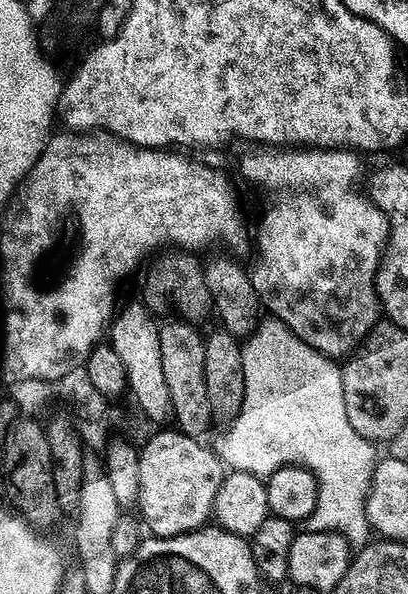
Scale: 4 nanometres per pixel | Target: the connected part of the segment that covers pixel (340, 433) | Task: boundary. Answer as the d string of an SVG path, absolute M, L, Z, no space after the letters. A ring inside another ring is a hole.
M297 338L297 349L287 349L287 353L271 353L271 347L273 345L261 345L261 353L246 353L241 349L241 361L242 361L242 381L243 392L241 401L238 404L238 410L234 414L234 417L230 420L229 429L223 430L213 441L214 451L222 462L230 469L234 471L250 472L252 475L257 475L261 478L267 479L270 475L273 475L281 467L285 466L304 466L308 468L318 479L317 486L317 503L316 508L309 515L305 521L305 527L308 531L337 531L344 535L348 540L349 546L352 550L358 551L366 546L371 539L371 528L369 526L369 519L366 517L365 509L365 496L368 495L370 479L373 476L373 470L376 467L377 456L372 453L370 443L367 439L359 439L358 435L355 435L352 431L352 427L349 427L348 418L344 410L345 404L343 404L342 396L342 373L341 367L332 360L328 355L323 355L315 350L313 346L307 345L301 338Z

